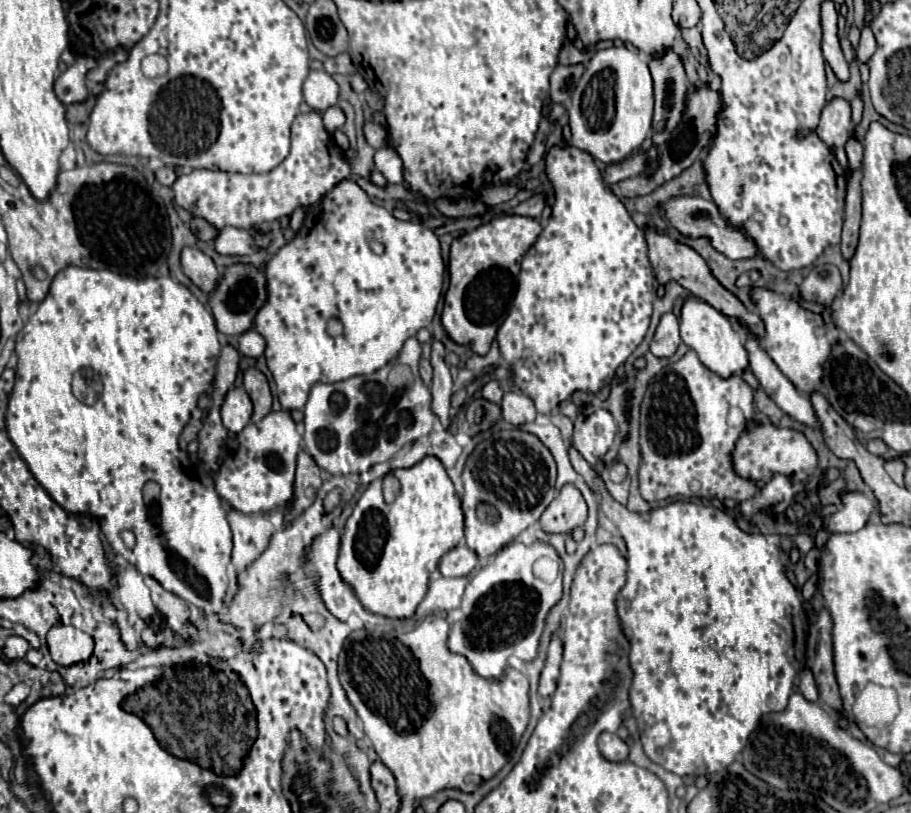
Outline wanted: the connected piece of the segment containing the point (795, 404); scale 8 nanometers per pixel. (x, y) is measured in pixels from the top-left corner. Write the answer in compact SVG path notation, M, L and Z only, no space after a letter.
M755 337L747 339L749 367L759 379L761 389L779 405L781 411L791 415L795 421L801 421L809 427L817 427L817 417L807 395L801 395L795 385L773 365L773 359L763 351L761 343Z

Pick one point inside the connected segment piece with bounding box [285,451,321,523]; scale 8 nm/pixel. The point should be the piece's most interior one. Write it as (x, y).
(307, 481)

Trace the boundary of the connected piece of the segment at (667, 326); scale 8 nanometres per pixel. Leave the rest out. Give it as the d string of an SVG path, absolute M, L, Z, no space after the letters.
M667 313L661 317L661 323L655 331L655 337L651 341L651 353L655 357L671 357L681 343L679 335L679 319L673 313Z

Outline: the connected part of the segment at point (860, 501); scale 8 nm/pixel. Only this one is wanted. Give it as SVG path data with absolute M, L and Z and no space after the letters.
M841 491L841 507L829 517L829 533L851 533L865 527L873 513L877 513L877 501L859 491Z

